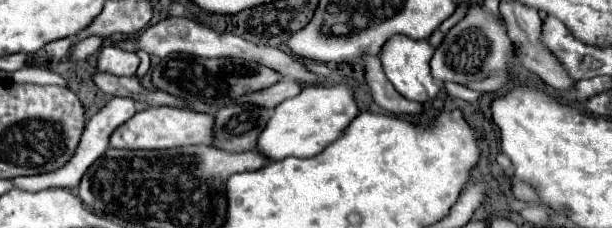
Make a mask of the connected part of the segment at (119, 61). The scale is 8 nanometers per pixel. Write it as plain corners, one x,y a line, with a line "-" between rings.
101,47
99,49
97,71
101,71
101,73
131,77
131,75
135,75
137,67
139,67
139,57
135,53
125,53
115,47

